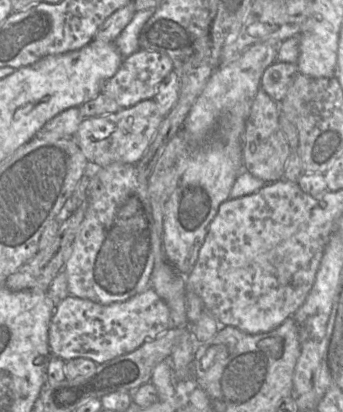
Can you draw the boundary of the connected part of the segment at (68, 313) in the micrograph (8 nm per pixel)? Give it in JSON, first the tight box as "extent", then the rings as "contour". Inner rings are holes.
{"extent":[48,286,170,364],"contour":[[[150,286],[126,301],[107,305],[69,294],[55,307],[48,342],[52,356],[66,362],[74,358],[87,358],[102,364],[136,350],[170,327],[169,307]]]}

